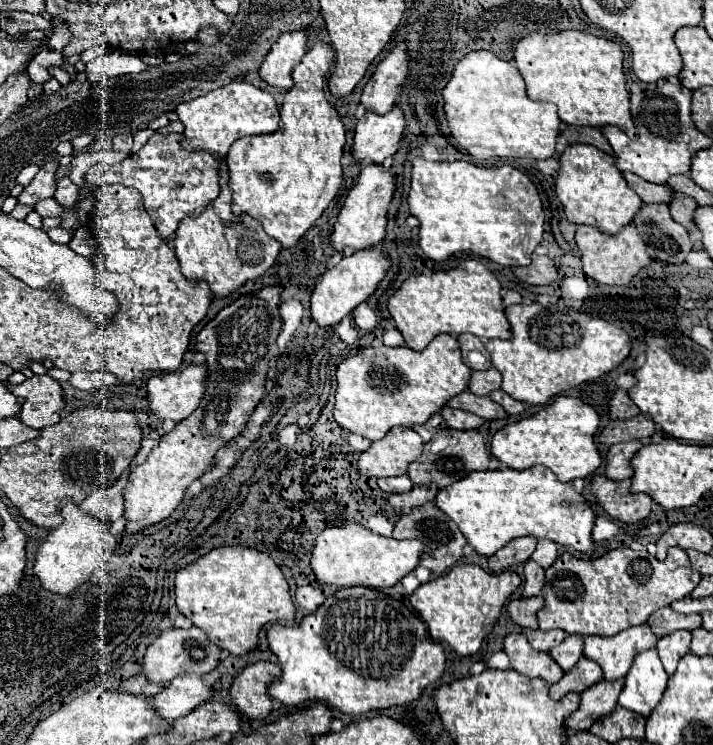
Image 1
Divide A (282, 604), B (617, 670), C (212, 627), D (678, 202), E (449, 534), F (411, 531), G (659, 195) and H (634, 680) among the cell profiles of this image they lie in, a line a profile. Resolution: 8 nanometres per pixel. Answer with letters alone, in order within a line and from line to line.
A C
B
D
E F
G
H

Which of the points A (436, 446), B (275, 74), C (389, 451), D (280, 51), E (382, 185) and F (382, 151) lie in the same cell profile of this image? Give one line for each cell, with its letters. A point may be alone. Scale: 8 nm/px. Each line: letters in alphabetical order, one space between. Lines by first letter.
A
B D
C
E
F

